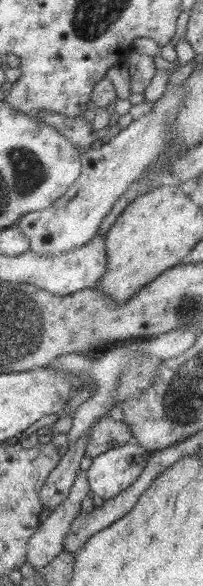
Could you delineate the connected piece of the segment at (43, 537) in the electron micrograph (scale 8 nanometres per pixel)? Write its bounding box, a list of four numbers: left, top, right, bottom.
[27,470,92,570]

